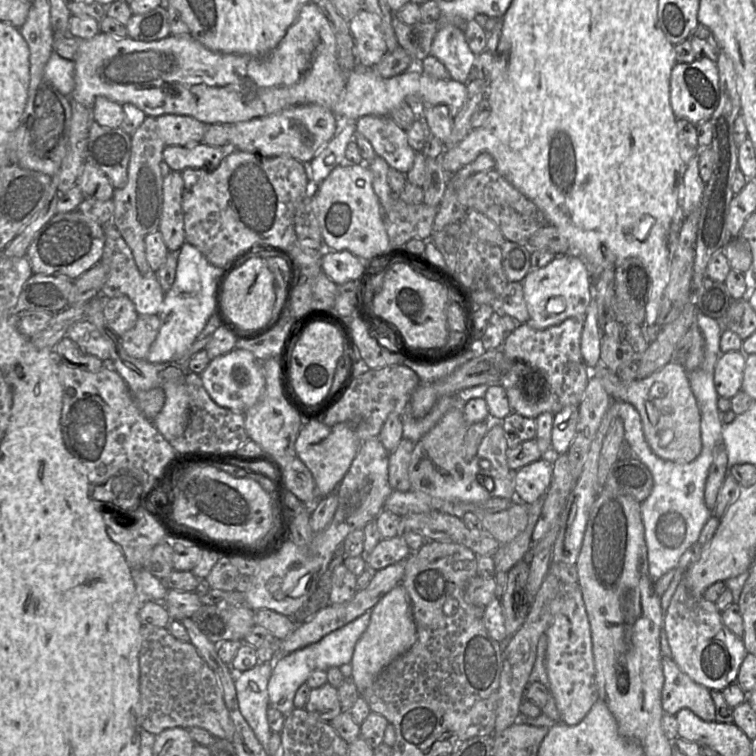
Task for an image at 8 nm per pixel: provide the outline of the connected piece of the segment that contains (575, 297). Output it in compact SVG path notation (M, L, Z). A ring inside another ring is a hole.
M574 254L556 255L546 266L530 269L521 282L529 313L527 323L537 330L557 326L568 318L583 318L591 301L591 276L582 258Z

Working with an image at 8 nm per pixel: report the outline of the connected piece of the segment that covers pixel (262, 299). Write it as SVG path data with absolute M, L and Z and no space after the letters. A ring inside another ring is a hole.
M254 257L234 270L224 283L221 314L223 319L241 331L262 327L272 319L276 293L274 275L266 260Z

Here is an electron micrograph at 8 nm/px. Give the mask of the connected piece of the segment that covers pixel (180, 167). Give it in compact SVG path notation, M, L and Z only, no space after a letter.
M205 143L192 147L169 145L163 150L163 160L172 171L182 172L187 168L212 171L220 165L227 153L225 147L214 147Z

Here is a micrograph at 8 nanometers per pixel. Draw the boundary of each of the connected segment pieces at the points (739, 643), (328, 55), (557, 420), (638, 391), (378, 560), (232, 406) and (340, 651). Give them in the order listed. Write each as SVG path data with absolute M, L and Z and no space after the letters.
M683 578L668 606L664 616L663 627L672 652L672 659L682 672L687 674L696 683L709 690L723 691L727 686L737 682L739 668L748 653L743 639L736 636L722 622L721 612L716 603L707 600L704 595L695 595L687 587Z
M308 3L301 7L295 22L288 28L285 36L280 41L278 46L264 57L253 57L249 55L224 54L215 52L203 46L190 34L182 36L169 35L160 40L145 42L132 39L128 36L126 36L125 38L116 38L113 35L100 31L97 35L90 39L76 39L78 50L75 60L73 60L75 63L75 87L69 97L73 98L75 101L82 104L83 106L91 108L95 102L95 99L99 96L103 96L121 105L125 103L131 103L137 108L141 109L146 114L146 116L151 116L154 118L157 118L160 115L164 114L175 114L191 116L206 125L235 124L238 122L249 121L257 117L268 116L282 111L286 108L291 108L298 105L316 104L329 109L336 115L337 118L358 120L360 117L365 115L388 116L390 112L402 102L407 102L408 104L414 106L417 110L419 110L420 107L443 104L448 107L450 115L454 118L461 110L467 97L466 84L453 79L437 79L431 77L423 73L417 67L413 67L391 78L383 78L378 75L373 68L366 68L360 65L357 65L356 69L354 69L352 72L344 73L343 71L341 71L336 61L336 38L334 32L327 18L315 3Z
M577 405L566 406L554 414L549 454L567 454L575 436L578 419L579 406Z
M670 361L650 376L631 382L622 381L604 365L590 370L613 400L627 402L637 409L645 440L658 457L677 463L690 463L698 457L702 449L700 412L681 362Z
M401 534L393 538L382 539L372 552L365 555L367 567L373 570L383 569L402 559L406 559L412 553Z
M234 348L212 359L199 375L210 398L217 405L235 412L244 413L257 403L264 392L265 377L262 372L262 363L246 349Z
M367 610L355 620L327 634L318 642L287 655L277 655L273 662L272 674L267 685L270 706L287 716L295 708L293 700L296 691L308 680L312 672L316 670L327 671L331 667L340 667L351 663L356 643L367 629L370 618L371 610Z

